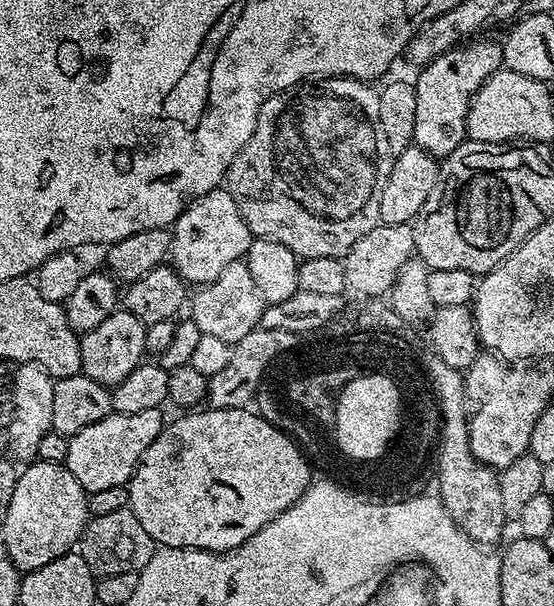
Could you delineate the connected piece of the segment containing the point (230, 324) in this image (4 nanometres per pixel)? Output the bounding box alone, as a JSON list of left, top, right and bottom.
[188,260,267,344]

